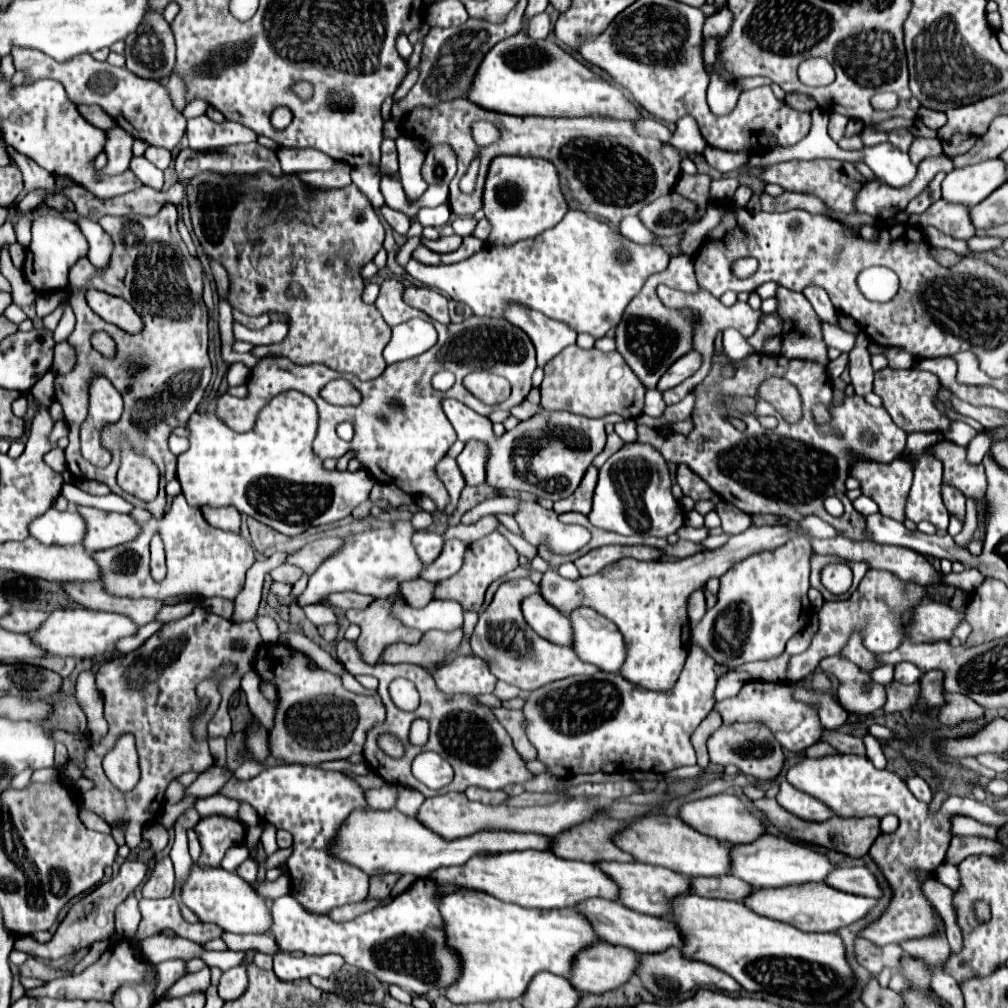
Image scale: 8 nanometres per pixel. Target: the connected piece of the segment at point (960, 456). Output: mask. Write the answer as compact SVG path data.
M938 441L928 449L930 455L934 455L938 461L942 461L944 467L944 483L950 487L956 487L964 493L964 497L972 497L976 501L978 509L978 521L986 520L985 494L988 487L985 469L982 464L970 465L966 459L966 449L952 441Z

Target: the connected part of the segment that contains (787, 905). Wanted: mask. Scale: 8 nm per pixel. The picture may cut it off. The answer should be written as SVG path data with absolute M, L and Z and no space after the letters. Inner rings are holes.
M826 883L820 885L788 885L788 889L756 889L748 901L742 901L748 905L754 913L760 913L762 917L772 917L784 923L790 923L796 929L802 931L836 931L844 925L854 923L856 919L862 919L866 911L874 907L872 897L852 895L838 891L834 887L828 887Z

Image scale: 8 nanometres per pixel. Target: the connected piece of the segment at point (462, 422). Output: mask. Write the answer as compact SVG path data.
M444 399L442 407L462 443L480 441L486 445L486 483L494 489L528 491L536 497L560 501L576 491L592 459L604 449L606 443L606 419L590 419L568 411L544 409L532 419L526 419L518 427L496 437L490 419L478 415L460 401Z

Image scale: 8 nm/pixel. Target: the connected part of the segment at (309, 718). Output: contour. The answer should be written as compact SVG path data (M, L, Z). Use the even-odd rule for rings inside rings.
M262 643L256 661L254 671L260 675L262 681L272 683L278 691L278 707L274 715L274 727L268 733L268 747L270 755L276 759L282 759L286 763L302 763L302 765L320 765L324 761L334 759L348 759L354 753L362 753L362 745L366 739L366 731L374 725L384 721L384 703L378 695L356 695L348 689L344 689L342 679L334 673L328 673L320 667L310 669L308 657L302 651L292 649L284 643Z

